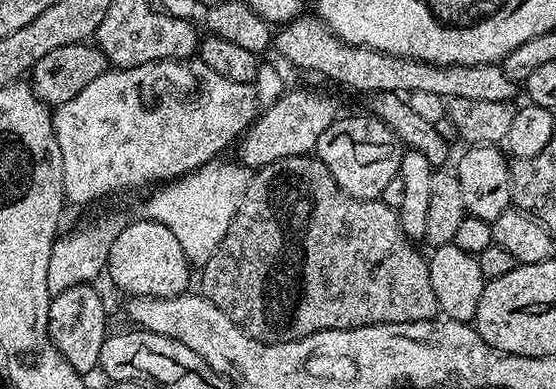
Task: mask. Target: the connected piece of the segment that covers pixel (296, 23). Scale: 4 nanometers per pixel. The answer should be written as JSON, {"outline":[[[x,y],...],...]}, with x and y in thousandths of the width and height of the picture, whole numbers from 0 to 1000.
{"outline":[[[540,41],[522,57],[504,64],[491,98],[491,118],[516,159],[525,159],[538,180],[561,180],[610,221],[626,221],[631,231],[647,231],[658,247],[676,242],[730,244],[741,231],[750,237],[779,237],[779,247],[793,247],[799,257],[827,252],[829,257],[901,257],[924,265],[930,216],[897,165],[844,165],[842,170],[782,170],[775,159],[752,159],[748,149],[716,149],[683,129],[665,129],[662,118],[631,118],[613,105],[579,46]]]}

